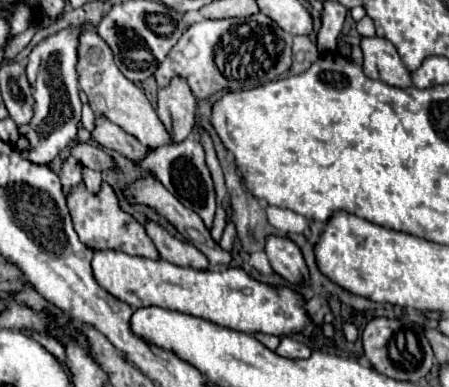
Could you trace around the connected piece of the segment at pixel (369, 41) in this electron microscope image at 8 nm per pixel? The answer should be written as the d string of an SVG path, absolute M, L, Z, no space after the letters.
M362 37L360 41L364 53L364 73L370 79L384 81L392 87L410 87L410 71L400 61L396 47L384 37Z

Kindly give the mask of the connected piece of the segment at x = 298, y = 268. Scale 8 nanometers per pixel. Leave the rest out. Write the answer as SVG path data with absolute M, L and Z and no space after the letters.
M268 235L264 253L268 255L272 269L278 275L282 275L288 283L296 285L296 283L308 279L308 267L304 263L304 257L302 257L298 245L292 239Z

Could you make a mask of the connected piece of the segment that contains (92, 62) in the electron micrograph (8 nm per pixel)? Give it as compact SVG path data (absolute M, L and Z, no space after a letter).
M96 31L82 33L82 37L80 37L78 75L80 75L80 87L88 95L90 107L96 113L96 117L106 117L108 121L120 125L128 135L136 137L144 147L150 147L152 151L172 143L166 127L158 119L158 115L156 115L152 103L146 99L144 91L122 75L122 71L116 67L116 63L112 59L112 49Z

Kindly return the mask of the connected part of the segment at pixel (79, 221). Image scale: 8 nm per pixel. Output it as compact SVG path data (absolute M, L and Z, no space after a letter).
M102 181L98 193L90 193L84 183L76 185L76 189L70 189L68 191L68 209L70 209L72 221L74 221L74 229L86 247L90 247L94 251L116 249L116 251L124 251L128 255L160 259L160 253L152 245L152 239L146 235L144 227L132 215L128 215L126 211L120 209L118 195L106 181Z

